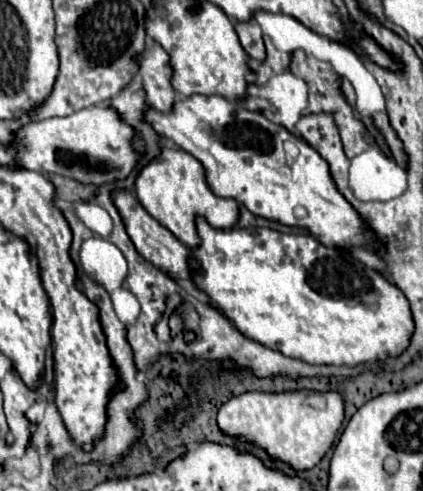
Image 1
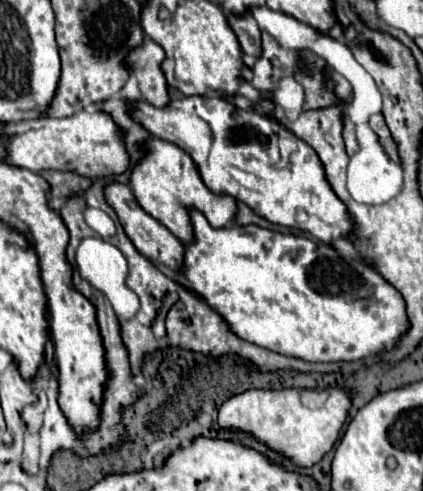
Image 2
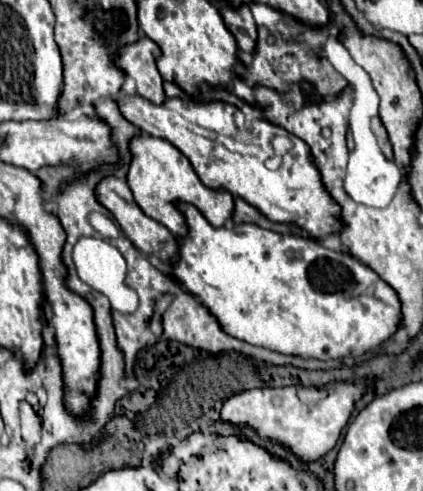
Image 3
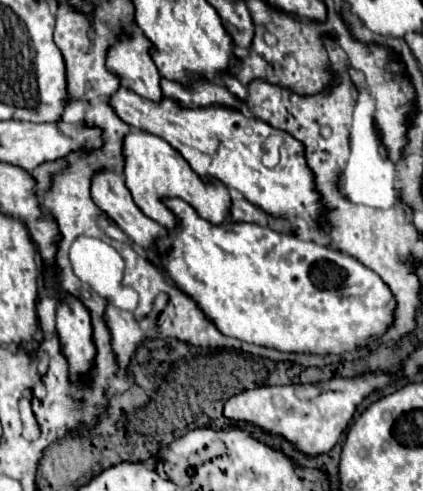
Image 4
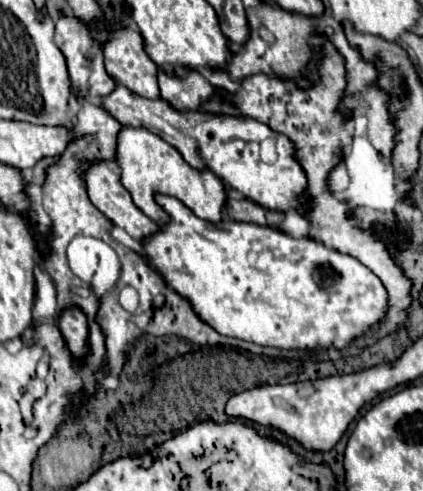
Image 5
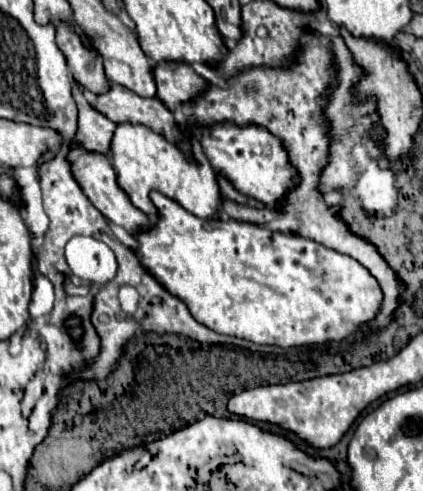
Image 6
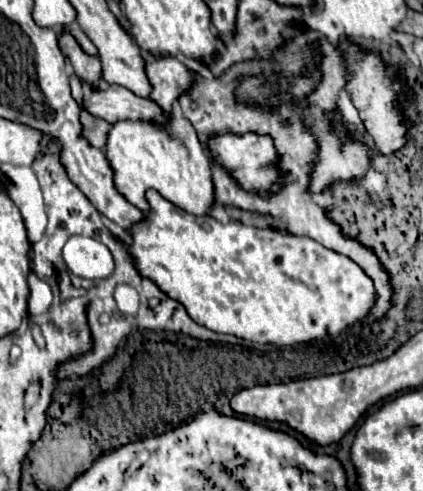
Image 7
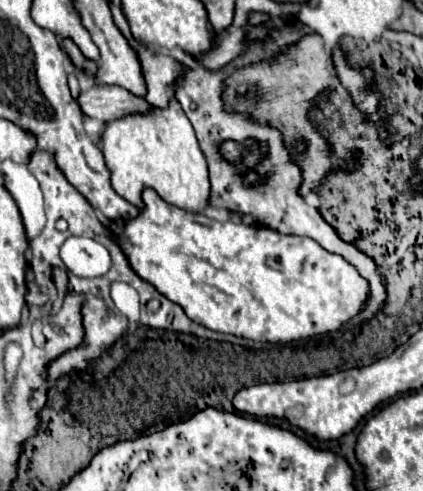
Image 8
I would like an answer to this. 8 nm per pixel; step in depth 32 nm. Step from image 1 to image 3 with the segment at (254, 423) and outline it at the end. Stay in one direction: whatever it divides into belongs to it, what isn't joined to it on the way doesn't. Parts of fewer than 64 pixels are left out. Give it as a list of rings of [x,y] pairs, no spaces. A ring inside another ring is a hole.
[[[334,382],[324,388],[258,388],[240,392],[224,402],[220,410],[220,420],[234,426],[248,426],[260,438],[282,444],[300,462],[310,464],[322,458],[340,438],[342,428],[350,420],[354,402],[362,396],[366,388],[362,384]]]

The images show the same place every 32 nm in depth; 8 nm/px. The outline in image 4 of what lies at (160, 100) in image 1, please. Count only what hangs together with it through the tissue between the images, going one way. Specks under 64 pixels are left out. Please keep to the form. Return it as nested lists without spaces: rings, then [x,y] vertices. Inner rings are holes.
[[[134,30],[130,40],[122,40],[108,50],[108,68],[114,70],[122,80],[132,80],[132,90],[152,102],[162,100],[160,74],[150,56],[152,42],[140,32]]]

